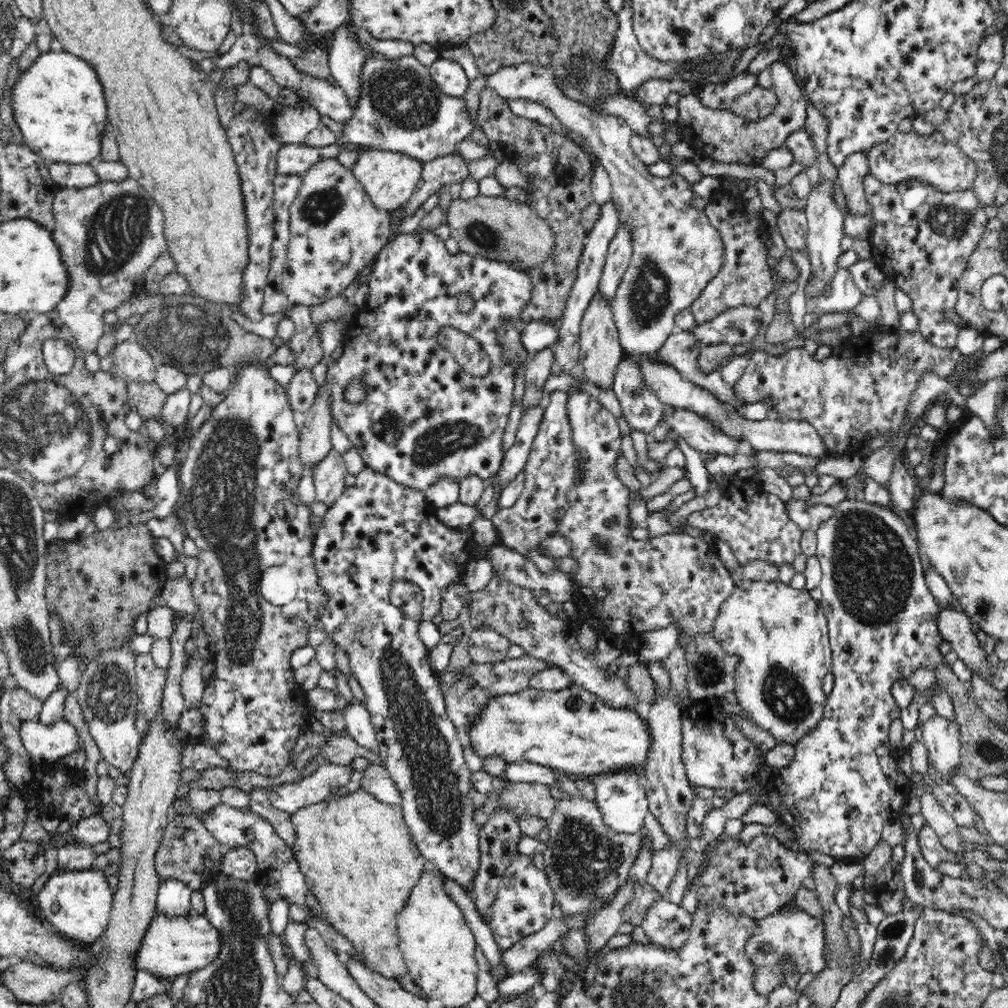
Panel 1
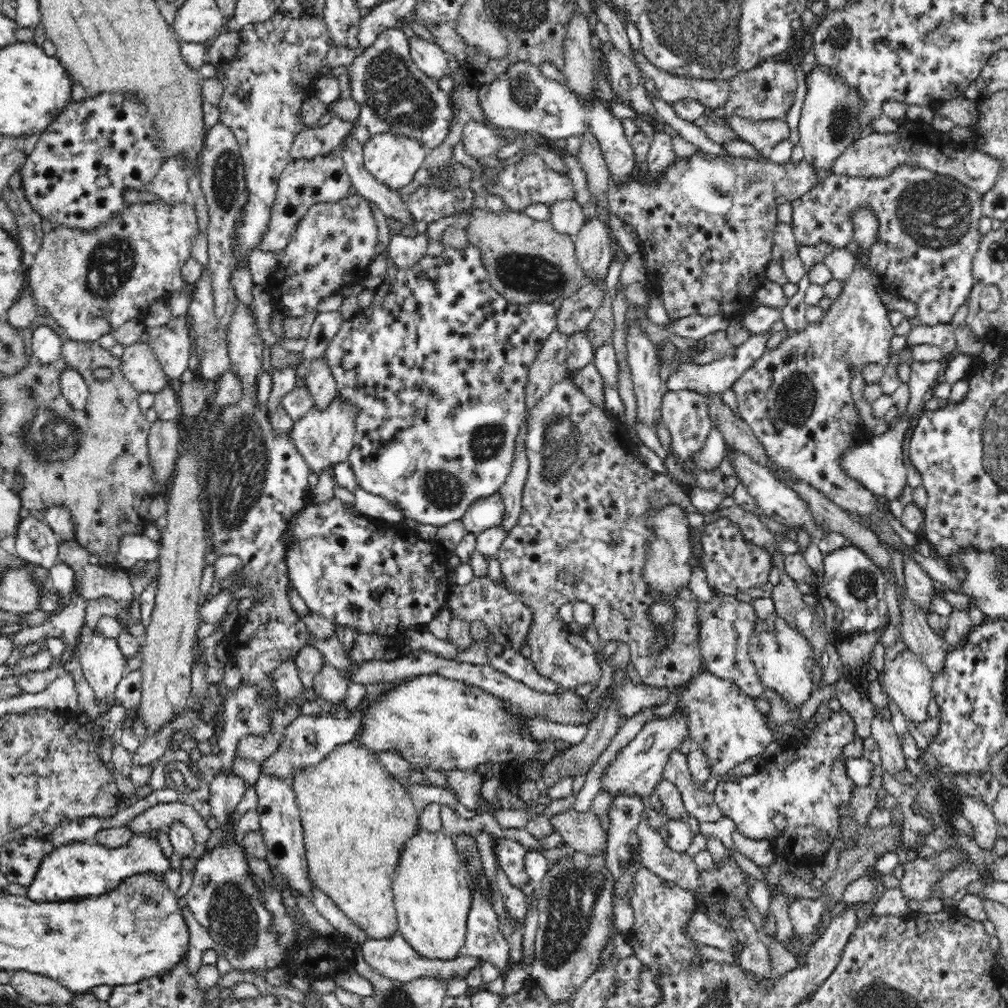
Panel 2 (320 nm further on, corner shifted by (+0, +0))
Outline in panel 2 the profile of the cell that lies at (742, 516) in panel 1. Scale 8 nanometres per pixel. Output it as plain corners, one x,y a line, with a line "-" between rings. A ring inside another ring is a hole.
720,518
707,524
699,538
701,542
707,583
711,589
718,589
724,594
737,595
744,591
759,588
769,580
772,560
768,548
746,539
742,527
730,518

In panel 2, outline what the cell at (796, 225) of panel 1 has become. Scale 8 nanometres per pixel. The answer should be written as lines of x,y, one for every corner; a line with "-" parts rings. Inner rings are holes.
902,164
899,169
884,178
862,178
831,174
818,186
791,202
793,206
791,227
796,248
830,244
834,249
846,248
852,238
852,221
849,211
858,205
870,204
879,219
878,242
872,246
871,264
882,286
895,296
914,302
922,324
928,326
946,325
959,306
968,301
974,286
972,260
982,241
978,229
979,219
983,216
981,200
967,200
969,188
952,177
938,176
931,170

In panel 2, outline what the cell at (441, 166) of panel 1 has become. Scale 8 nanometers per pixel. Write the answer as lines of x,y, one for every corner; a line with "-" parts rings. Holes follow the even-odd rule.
474,120
463,127
461,142
466,153
476,160
494,156
495,152
507,145
505,138
497,136
489,126

